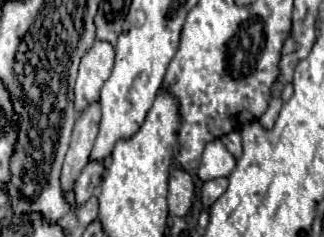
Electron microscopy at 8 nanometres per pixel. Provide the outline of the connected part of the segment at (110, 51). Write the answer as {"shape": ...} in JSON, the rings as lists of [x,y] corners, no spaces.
{"shape":[[[96,41],[82,57],[76,79],[76,111],[82,113],[88,105],[98,101],[100,87],[110,77],[114,67],[114,47],[106,41]]]}

